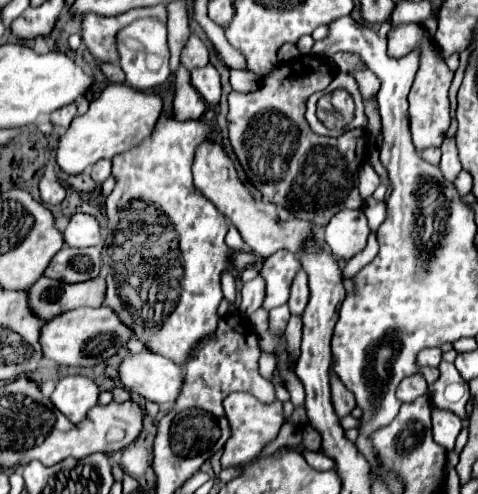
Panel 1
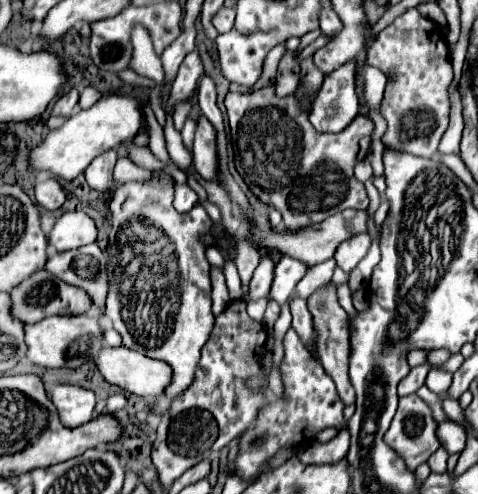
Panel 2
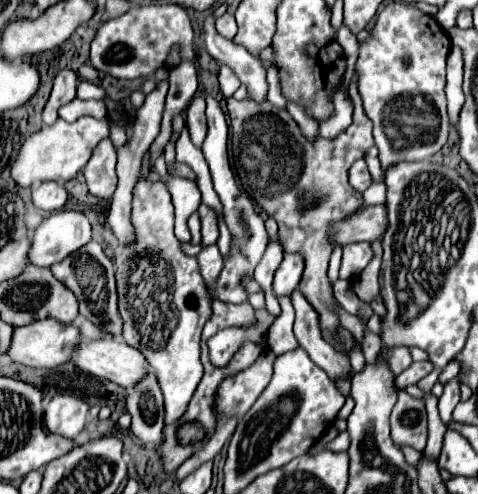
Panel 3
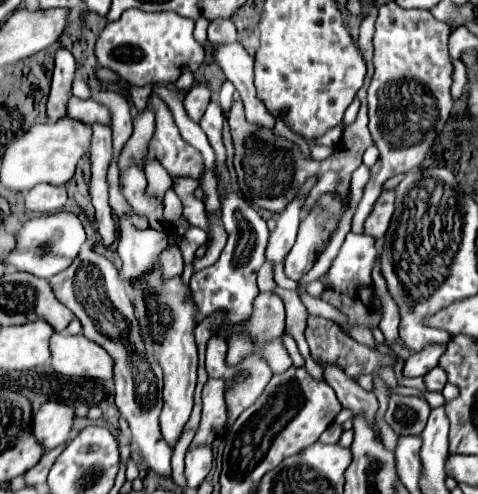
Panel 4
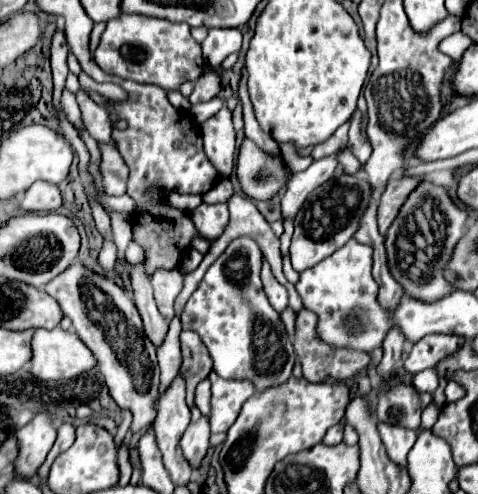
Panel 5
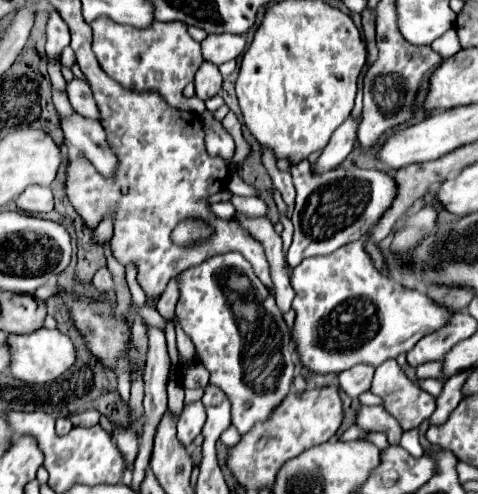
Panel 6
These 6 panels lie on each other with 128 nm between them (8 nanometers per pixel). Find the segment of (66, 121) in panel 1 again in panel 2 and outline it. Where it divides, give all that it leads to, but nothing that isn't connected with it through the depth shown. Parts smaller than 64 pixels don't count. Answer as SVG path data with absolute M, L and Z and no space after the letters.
M70 88L64 96L60 96L60 100L56 100L52 114L54 116L72 116L76 104L78 104L78 92L76 92L76 88Z

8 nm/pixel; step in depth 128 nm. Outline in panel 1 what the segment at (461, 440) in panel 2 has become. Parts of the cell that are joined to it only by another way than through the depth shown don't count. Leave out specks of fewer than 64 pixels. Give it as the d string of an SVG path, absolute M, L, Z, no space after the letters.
M434 406L432 408L432 430L434 430L434 440L438 444L444 444L444 448L452 450L456 436L462 430L462 420L454 412Z

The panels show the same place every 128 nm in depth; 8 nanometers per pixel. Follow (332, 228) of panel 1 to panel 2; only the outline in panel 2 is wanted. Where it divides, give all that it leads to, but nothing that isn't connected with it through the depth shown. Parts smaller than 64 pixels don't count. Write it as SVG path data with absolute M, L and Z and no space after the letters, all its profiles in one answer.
M360 232L358 236L352 236L348 240L344 240L338 248L336 248L336 254L334 254L334 260L336 264L344 270L344 272L350 272L368 252L370 248L370 236L366 232Z

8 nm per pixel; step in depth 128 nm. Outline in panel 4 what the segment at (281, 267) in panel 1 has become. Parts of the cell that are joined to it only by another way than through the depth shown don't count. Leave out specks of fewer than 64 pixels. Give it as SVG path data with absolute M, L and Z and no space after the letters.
M326 196L308 216L302 218L296 244L284 262L284 272L288 278L298 282L314 266L322 242L334 234L338 220L346 208L348 204L340 204L340 200Z

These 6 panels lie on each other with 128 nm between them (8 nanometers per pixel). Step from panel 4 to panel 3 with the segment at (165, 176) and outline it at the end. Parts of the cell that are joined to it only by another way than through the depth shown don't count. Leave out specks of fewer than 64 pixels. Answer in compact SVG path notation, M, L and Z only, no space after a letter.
M184 60L178 68L174 68L170 72L170 90L166 96L166 108L164 108L164 118L162 118L162 130L158 134L158 138L154 140L150 154L152 154L152 164L158 158L158 154L164 150L166 142L170 140L172 134L172 120L174 116L182 114L190 100L194 98L196 90L198 90L198 72L196 72L196 64L192 60Z

